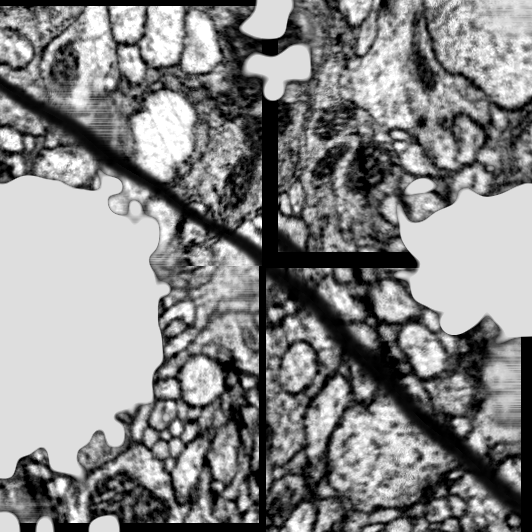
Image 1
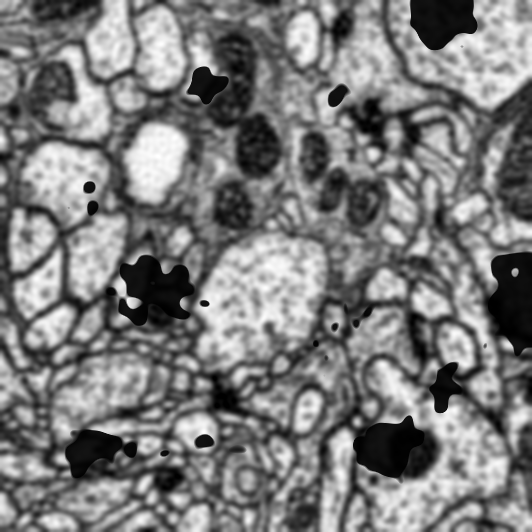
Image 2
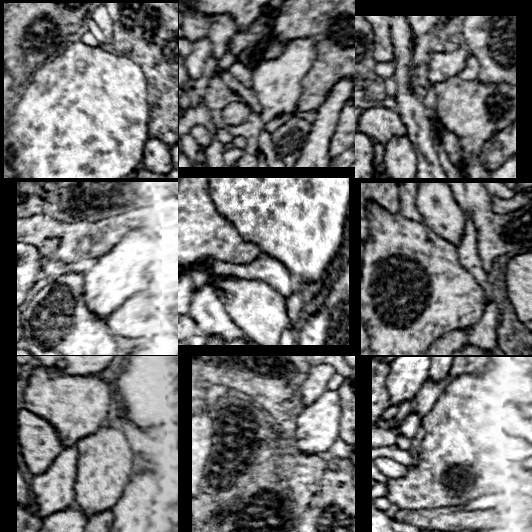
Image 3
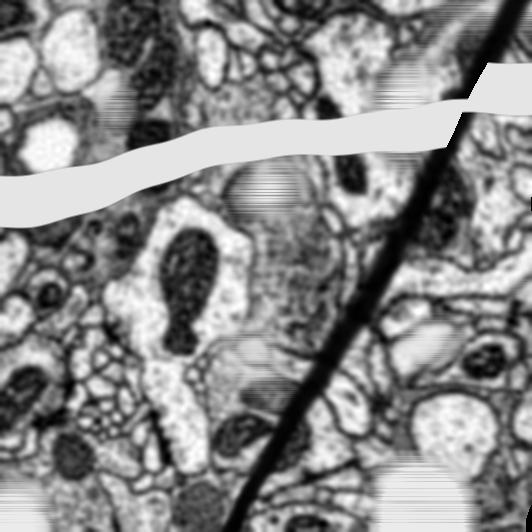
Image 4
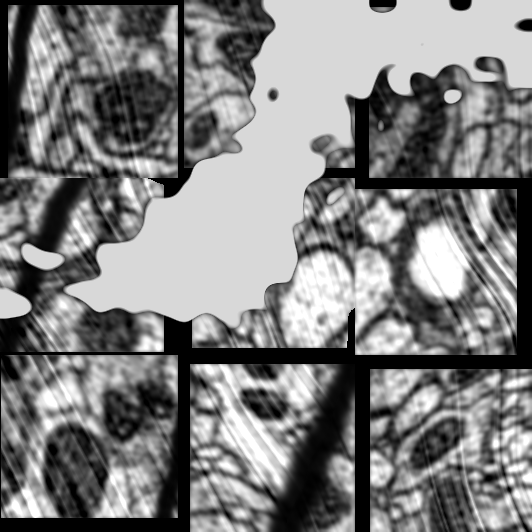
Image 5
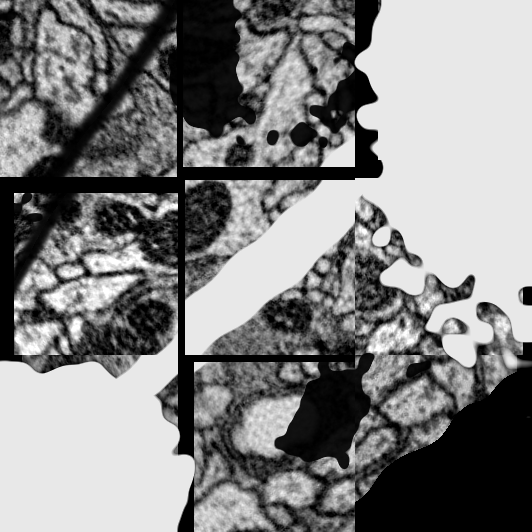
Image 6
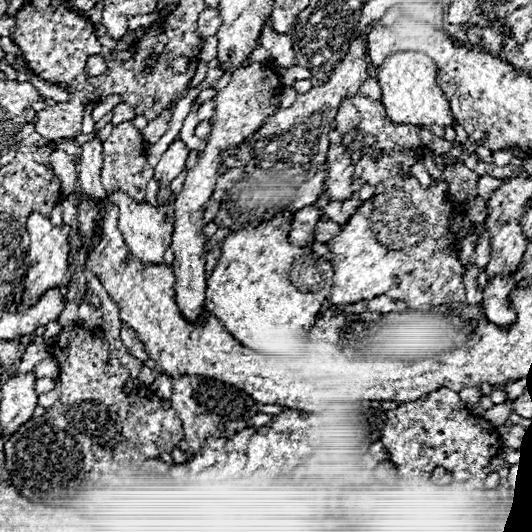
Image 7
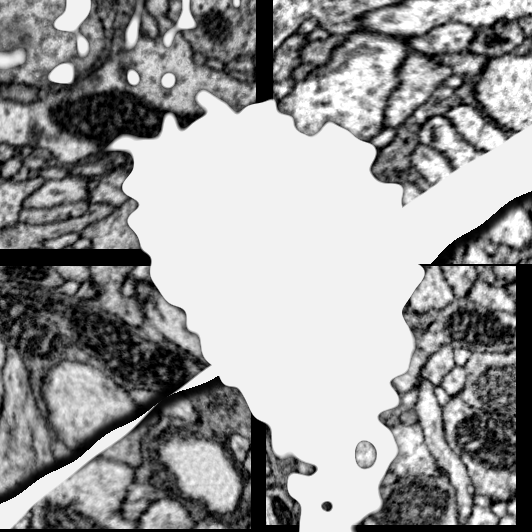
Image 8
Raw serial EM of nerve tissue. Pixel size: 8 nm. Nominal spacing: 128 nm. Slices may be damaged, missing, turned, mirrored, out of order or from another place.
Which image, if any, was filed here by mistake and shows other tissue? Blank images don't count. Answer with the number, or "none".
7

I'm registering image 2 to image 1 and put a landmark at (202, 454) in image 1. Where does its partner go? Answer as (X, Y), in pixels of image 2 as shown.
(217, 490)

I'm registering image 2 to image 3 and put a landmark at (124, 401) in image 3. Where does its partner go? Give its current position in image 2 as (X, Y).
(118, 196)

